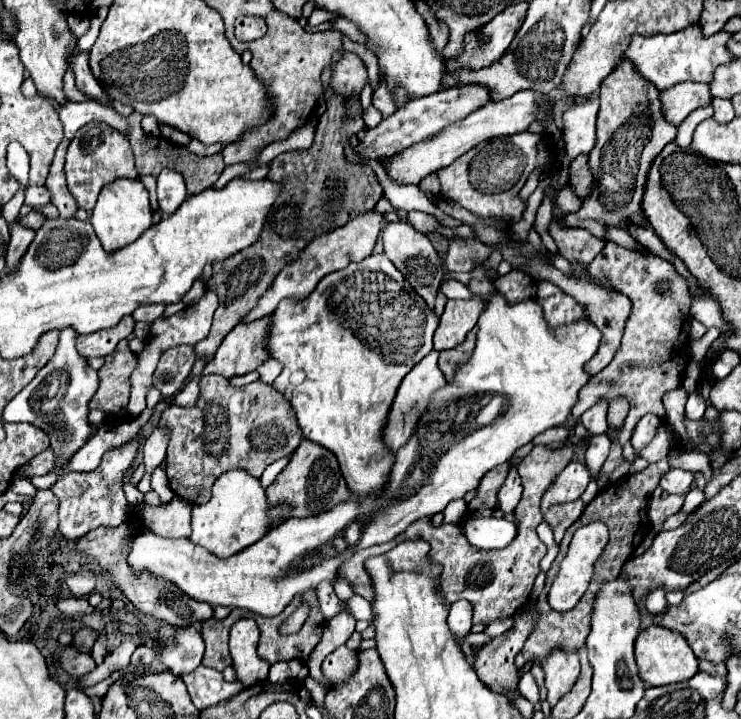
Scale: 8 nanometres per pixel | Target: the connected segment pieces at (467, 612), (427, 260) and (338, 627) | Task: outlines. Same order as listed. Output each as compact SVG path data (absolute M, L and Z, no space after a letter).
M458 600L450 606L448 626L458 636L464 636L470 632L470 628L472 628L472 606L468 600Z
M396 222L396 224L386 224L382 230L382 240L384 240L384 254L392 260L392 264L404 274L404 278L410 282L410 286L424 298L428 308L434 308L434 300L444 276L442 260L428 240L428 236L416 232L410 224L406 222Z
M342 608L334 618L328 620L326 628L324 628L324 638L320 640L320 644L314 648L314 652L308 658L308 668L310 668L310 676L318 682L324 682L326 690L332 690L332 684L326 680L326 676L322 676L320 664L322 660L334 652L338 646L342 646L354 632L356 626L356 618L350 614L348 608Z

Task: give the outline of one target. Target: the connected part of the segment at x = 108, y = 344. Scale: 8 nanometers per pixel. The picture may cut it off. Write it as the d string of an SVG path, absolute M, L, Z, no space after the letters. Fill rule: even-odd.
M126 316L126 318L122 318L122 324L116 324L114 328L98 330L88 336L78 336L78 352L82 352L82 356L86 356L86 358L108 356L110 352L116 350L116 344L120 340L124 340L124 338L128 338L128 334L132 334L132 326L134 326L134 318Z

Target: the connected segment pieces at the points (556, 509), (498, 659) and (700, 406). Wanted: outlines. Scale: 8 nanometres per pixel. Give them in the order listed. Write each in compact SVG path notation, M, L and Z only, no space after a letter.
M574 500L574 502L570 502L570 504L552 506L552 508L546 512L544 520L550 524L550 528L552 528L552 532L554 532L556 544L560 544L566 528L580 518L580 514L584 512L584 506L586 506L586 504L584 504L582 500Z
M528 602L518 614L514 614L514 626L512 626L508 632L504 632L500 638L494 638L490 644L486 644L486 646L478 652L476 662L474 662L474 668L476 668L478 678L480 678L486 686L490 686L490 690L494 690L494 692L506 692L506 690L514 690L514 692L516 692L516 690L518 690L518 680L520 680L520 676L518 676L518 668L514 666L514 658L516 658L516 654L522 650L526 638L538 628L538 618L540 618L540 614L536 612L534 604Z
M692 392L688 396L688 402L686 402L686 416L690 420L700 420L704 416L704 410L706 410L706 404L704 404L704 398L700 396L700 392Z

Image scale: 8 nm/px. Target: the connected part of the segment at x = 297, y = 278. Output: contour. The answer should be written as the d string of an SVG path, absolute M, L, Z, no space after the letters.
M368 210L368 212L362 212L356 218L348 220L342 228L336 228L334 232L328 232L326 236L318 236L314 242L308 244L308 248L302 252L302 256L298 256L298 260L294 264L290 264L290 268L284 268L278 274L278 280L274 280L270 292L266 292L266 296L262 296L262 300L258 302L258 308L254 308L254 312L250 312L250 316L246 316L244 322L252 322L256 318L272 314L282 298L288 298L288 296L294 300L306 298L316 288L320 278L324 278L326 274L342 270L350 262L362 262L364 258L368 258L376 246L378 234L384 224L386 224L384 214L380 214L376 210Z

